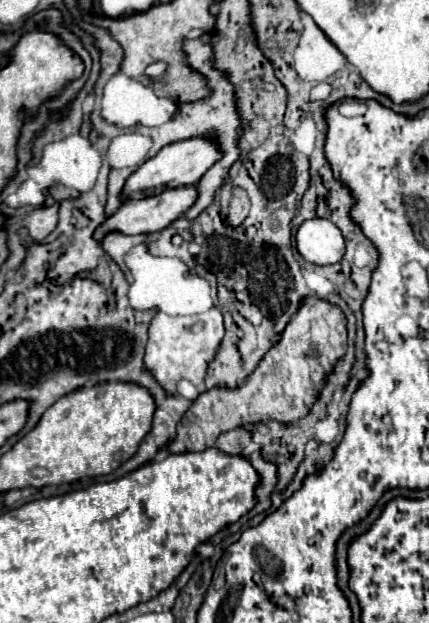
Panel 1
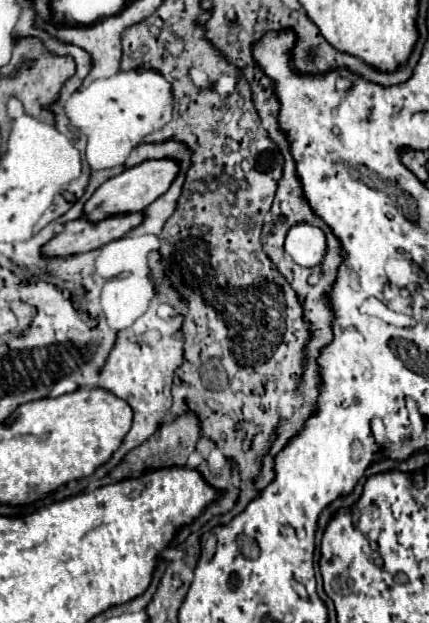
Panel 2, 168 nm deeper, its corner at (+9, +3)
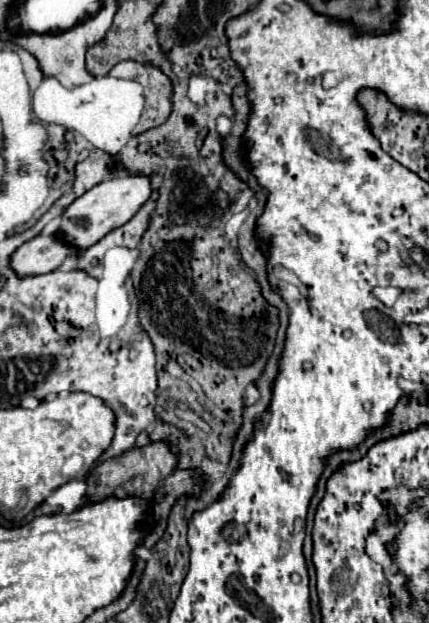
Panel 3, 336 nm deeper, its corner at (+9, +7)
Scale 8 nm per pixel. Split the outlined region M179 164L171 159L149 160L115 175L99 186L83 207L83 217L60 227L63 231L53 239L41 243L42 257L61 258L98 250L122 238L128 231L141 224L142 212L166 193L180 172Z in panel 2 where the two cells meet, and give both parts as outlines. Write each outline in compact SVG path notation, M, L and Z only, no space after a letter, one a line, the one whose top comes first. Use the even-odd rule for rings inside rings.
M171 159L149 160L115 175L99 186L83 207L86 221L99 222L115 215L140 213L166 193L180 172L179 164Z
M142 212L125 215L115 215L99 222L86 221L81 217L60 227L63 231L53 239L47 238L41 243L42 257L61 258L98 250L122 238L128 231L141 224Z

